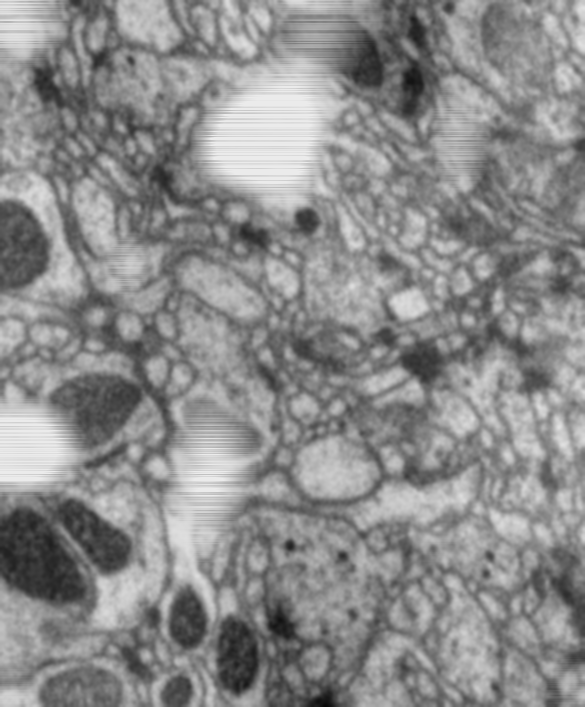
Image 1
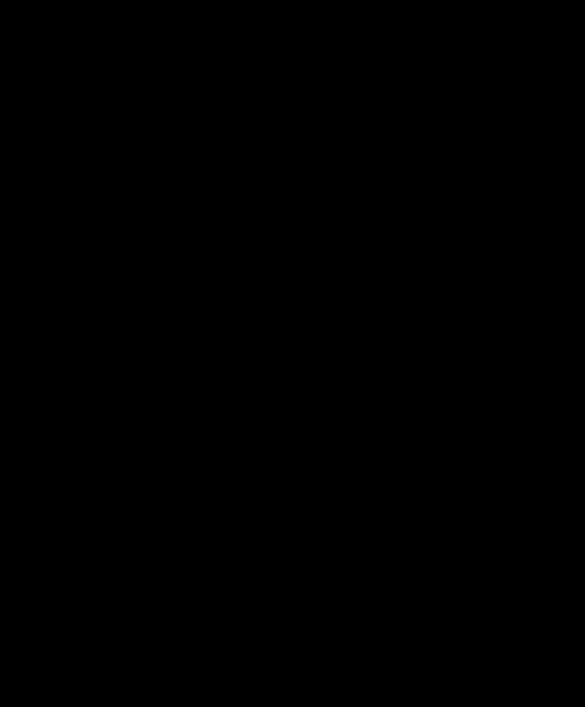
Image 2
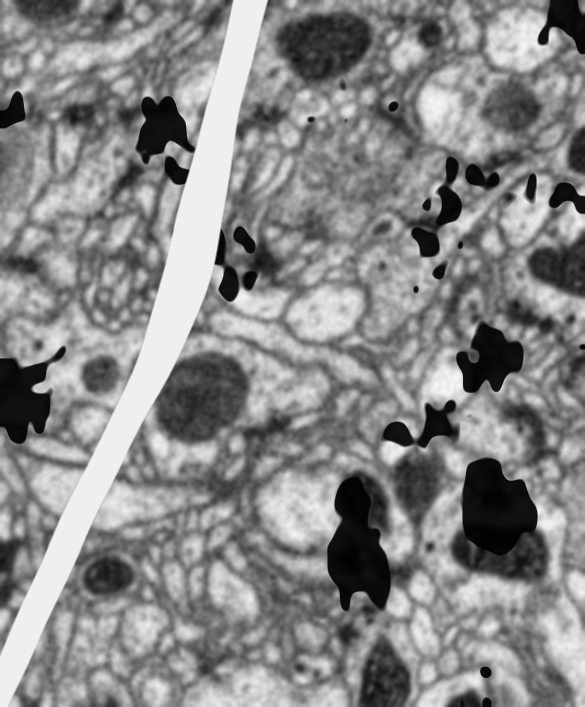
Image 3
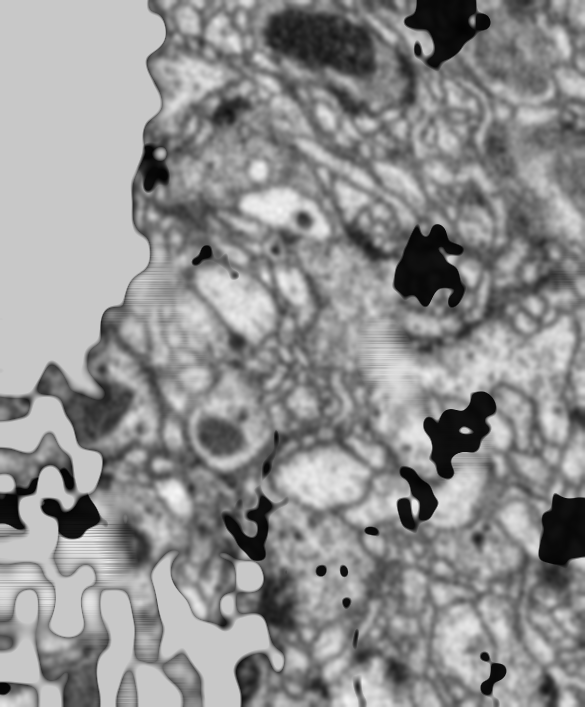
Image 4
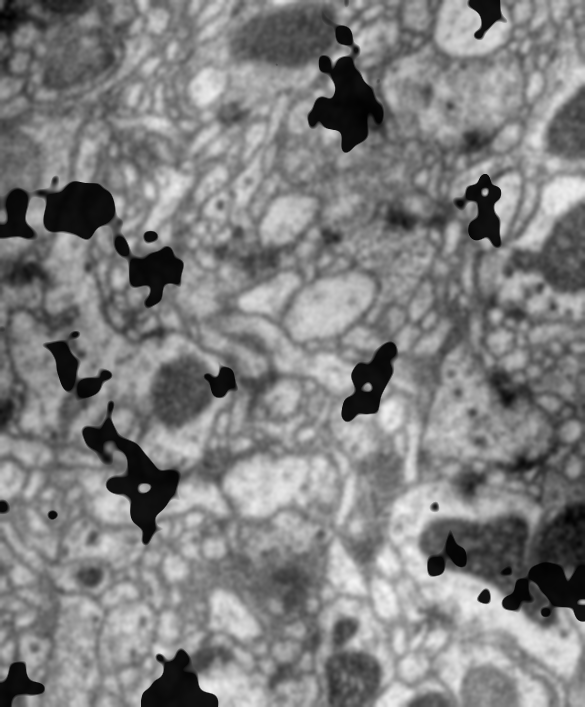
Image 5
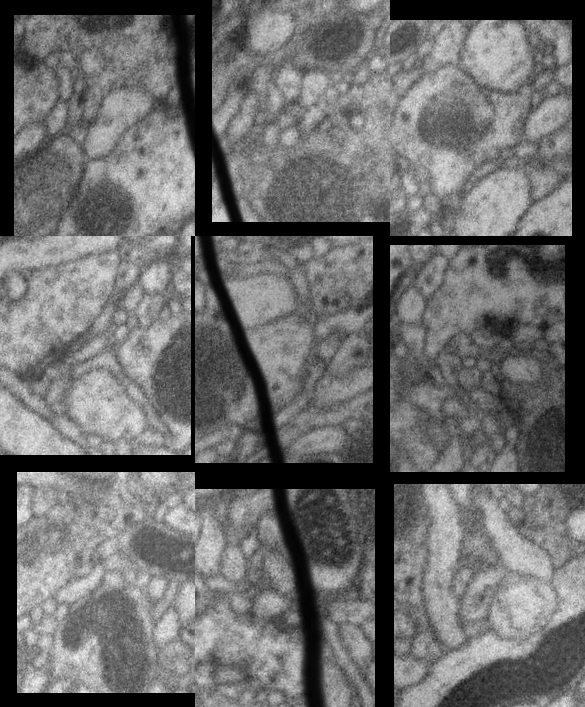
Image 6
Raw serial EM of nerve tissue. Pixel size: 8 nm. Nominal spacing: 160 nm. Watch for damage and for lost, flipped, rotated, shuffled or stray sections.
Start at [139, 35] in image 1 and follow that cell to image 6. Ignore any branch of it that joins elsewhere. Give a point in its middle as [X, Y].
[496, 54]

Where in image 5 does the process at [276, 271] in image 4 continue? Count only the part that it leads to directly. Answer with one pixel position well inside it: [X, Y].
[271, 299]

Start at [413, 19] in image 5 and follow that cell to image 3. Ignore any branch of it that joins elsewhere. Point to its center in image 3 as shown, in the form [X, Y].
[468, 29]

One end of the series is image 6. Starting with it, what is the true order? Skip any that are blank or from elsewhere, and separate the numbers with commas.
6, 3, 5, 4, 1

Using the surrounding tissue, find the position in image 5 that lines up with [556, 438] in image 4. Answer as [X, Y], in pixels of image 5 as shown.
[28, 438]

